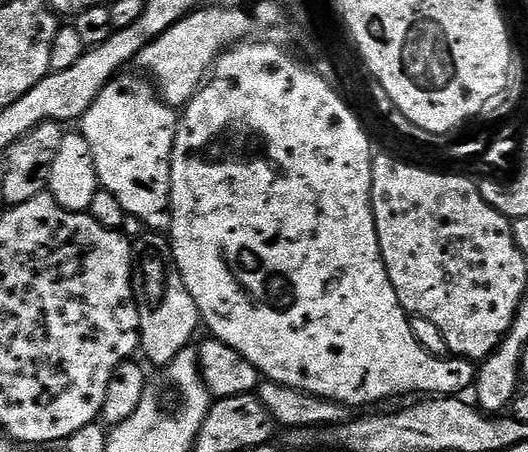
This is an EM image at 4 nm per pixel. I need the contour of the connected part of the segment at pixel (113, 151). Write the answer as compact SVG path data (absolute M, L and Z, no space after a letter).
M139 73L127 74L116 75L105 89L101 89L97 101L93 101L83 115L81 134L85 141L89 141L89 149L93 149L100 188L113 193L113 197L121 201L121 209L125 209L128 217L144 223L148 232L167 233L171 230L171 154L175 144L177 111L163 100L150 78Z

